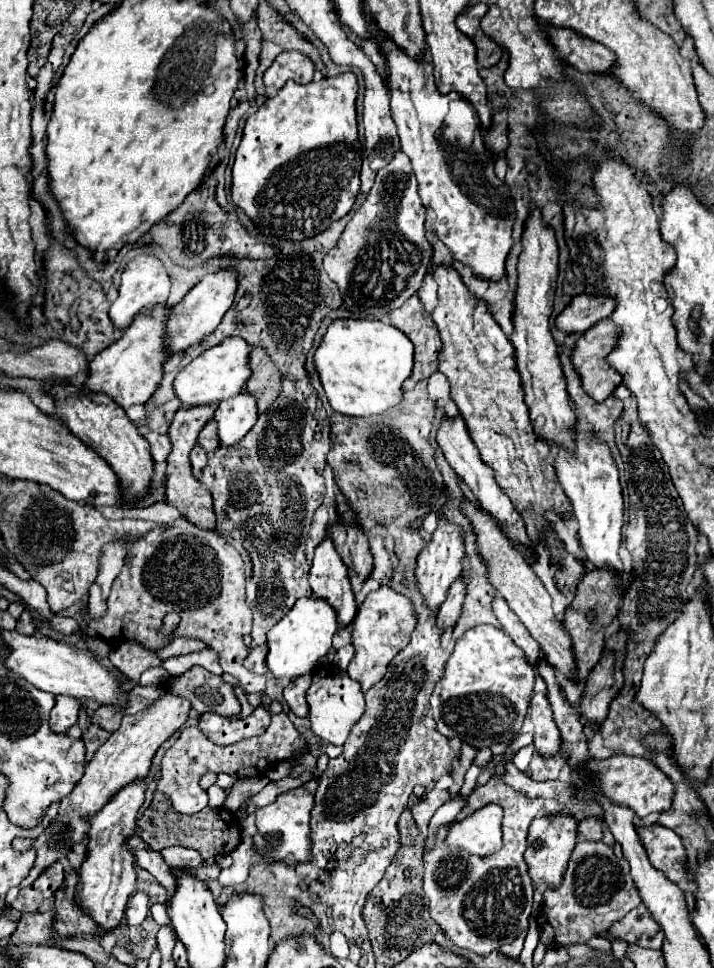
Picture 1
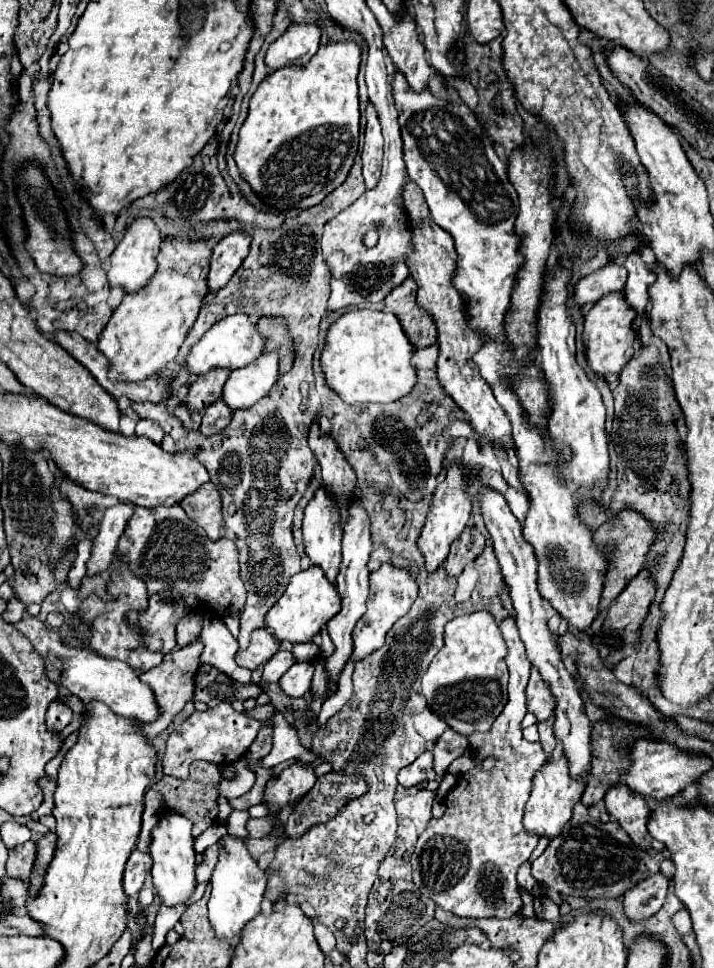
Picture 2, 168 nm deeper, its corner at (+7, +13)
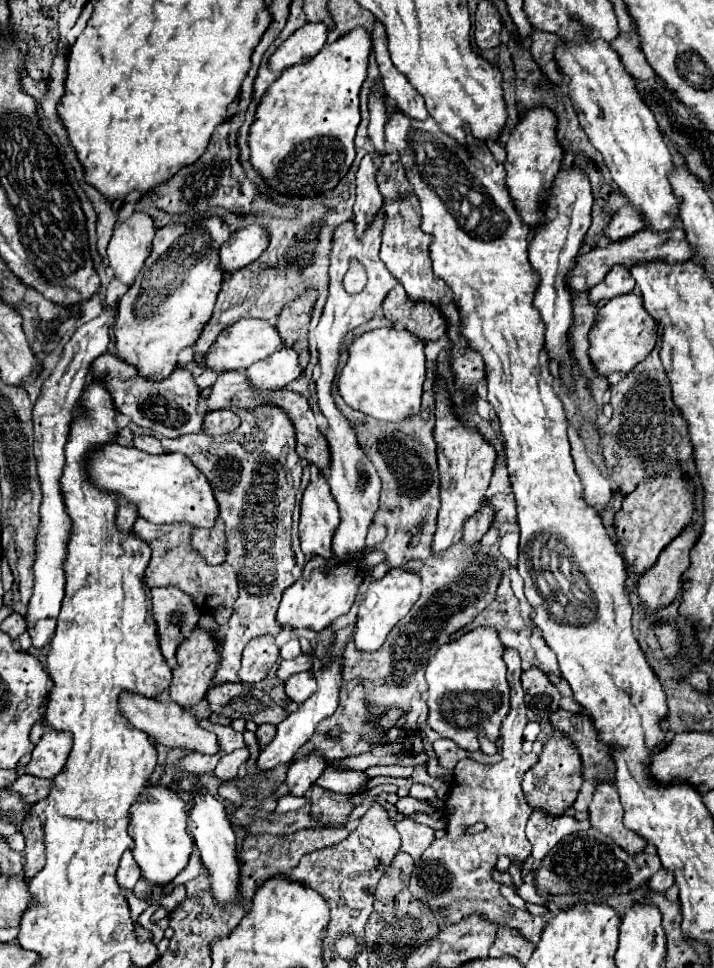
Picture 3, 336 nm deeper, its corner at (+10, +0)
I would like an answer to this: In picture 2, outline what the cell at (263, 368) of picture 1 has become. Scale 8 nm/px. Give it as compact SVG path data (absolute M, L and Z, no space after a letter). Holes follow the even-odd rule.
M261 317L257 321L259 333L265 337L265 351L279 351L281 357L281 375L293 367L295 349L293 339L287 331L287 323L279 317Z

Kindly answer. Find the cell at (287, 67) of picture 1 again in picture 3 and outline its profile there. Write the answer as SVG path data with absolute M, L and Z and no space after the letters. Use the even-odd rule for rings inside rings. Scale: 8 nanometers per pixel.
M312 22L304 24L276 48L276 52L270 56L268 68L272 68L272 72L282 72L290 66L314 58L322 50L326 36L328 28L324 24L312 24Z

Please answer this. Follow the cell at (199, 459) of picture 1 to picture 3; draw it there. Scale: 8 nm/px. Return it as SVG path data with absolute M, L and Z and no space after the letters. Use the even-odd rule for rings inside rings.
M106 352L92 362L90 380L100 380L104 388L112 394L116 410L126 414L134 424L142 428L150 428L166 438L178 438L202 430L202 416L198 414L200 388L196 386L194 376L188 370L176 368L168 378L154 382L148 378L140 378L134 366L124 364L120 358Z

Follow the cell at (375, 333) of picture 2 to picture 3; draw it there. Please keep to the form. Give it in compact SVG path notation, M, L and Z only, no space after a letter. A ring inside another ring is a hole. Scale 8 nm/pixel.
M388 326L360 334L348 348L348 362L340 372L338 390L348 406L366 416L400 422L420 410L422 384L426 380L424 342L404 328Z

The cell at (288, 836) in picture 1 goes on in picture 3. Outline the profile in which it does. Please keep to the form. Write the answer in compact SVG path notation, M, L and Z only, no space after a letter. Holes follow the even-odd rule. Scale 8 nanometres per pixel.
M310 754L306 758L294 760L292 766L288 768L284 784L288 786L292 796L306 796L310 786L318 780L320 772L326 768L326 758L322 754Z

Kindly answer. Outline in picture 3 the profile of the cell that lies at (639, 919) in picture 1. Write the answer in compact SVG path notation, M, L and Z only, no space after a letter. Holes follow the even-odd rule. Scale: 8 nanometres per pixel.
M658 870L652 878L650 878L650 882L648 882L648 888L650 888L650 892L664 892L666 888L670 888L674 884L674 876L672 876L672 872L668 872L668 870Z

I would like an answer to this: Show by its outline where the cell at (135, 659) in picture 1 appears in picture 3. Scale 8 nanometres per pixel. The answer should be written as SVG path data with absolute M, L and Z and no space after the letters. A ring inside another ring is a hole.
M152 588L152 616L158 626L158 642L166 662L174 660L180 640L198 624L200 610L178 588Z

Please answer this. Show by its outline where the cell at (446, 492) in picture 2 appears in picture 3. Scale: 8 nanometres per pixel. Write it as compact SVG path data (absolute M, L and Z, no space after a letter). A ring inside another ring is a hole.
M442 382L434 386L436 390L436 428L434 428L434 440L438 444L438 470L440 470L440 512L438 512L438 524L432 538L432 552L440 554L442 550L448 550L454 544L454 536L460 534L464 522L482 506L484 492L490 484L494 462L496 462L496 450L492 444L488 444L476 430L464 428L456 416L452 414L448 392Z

